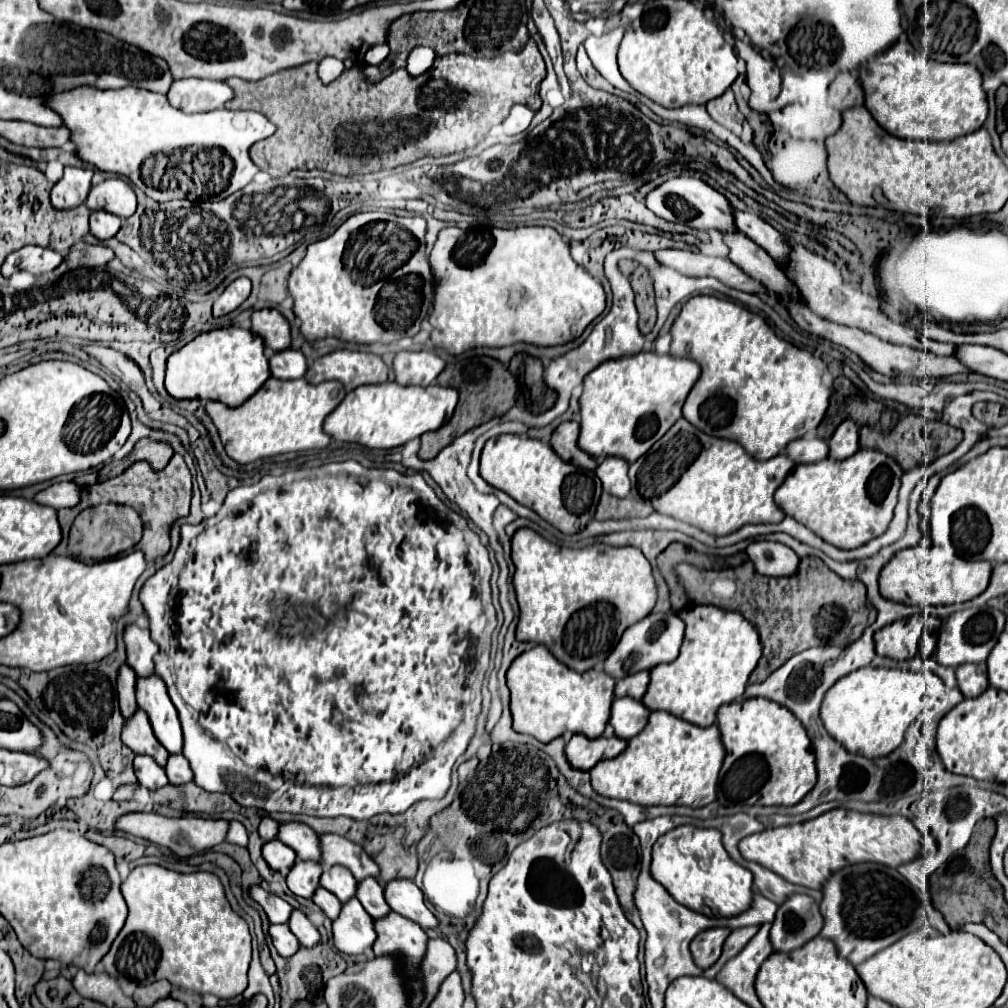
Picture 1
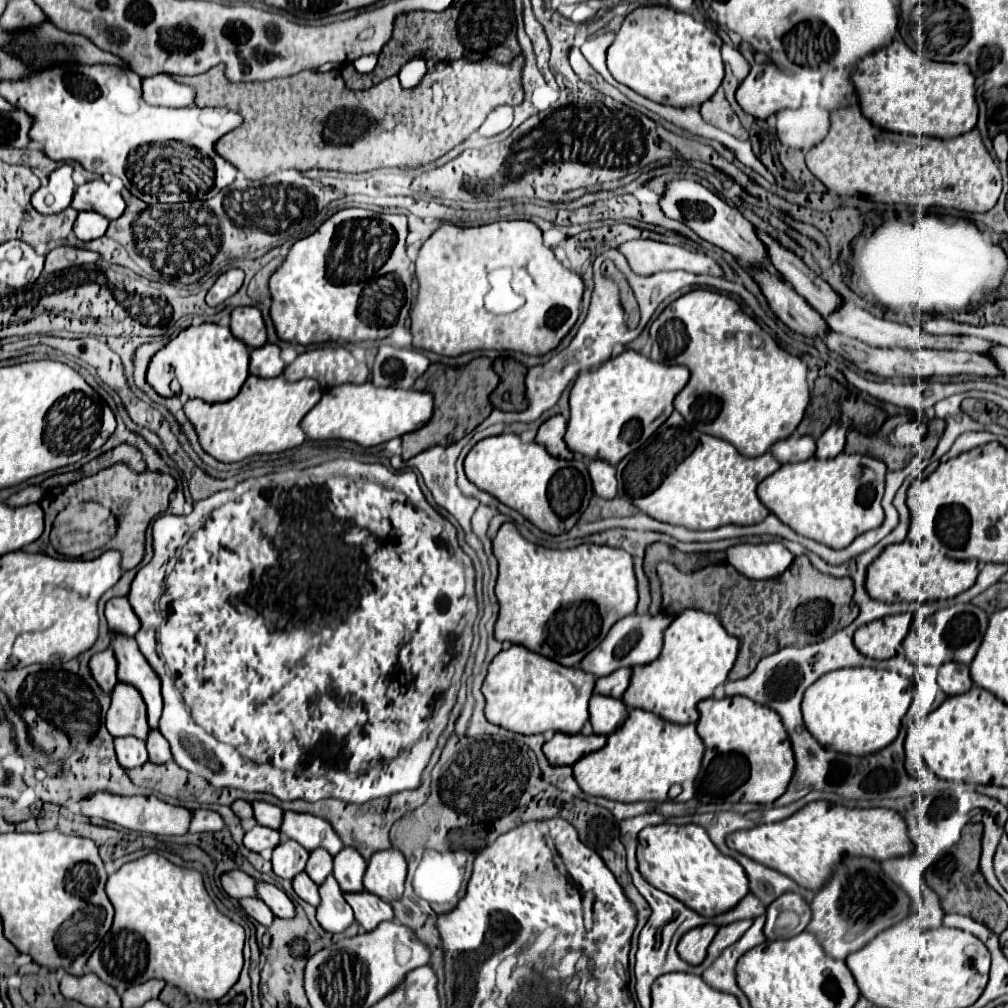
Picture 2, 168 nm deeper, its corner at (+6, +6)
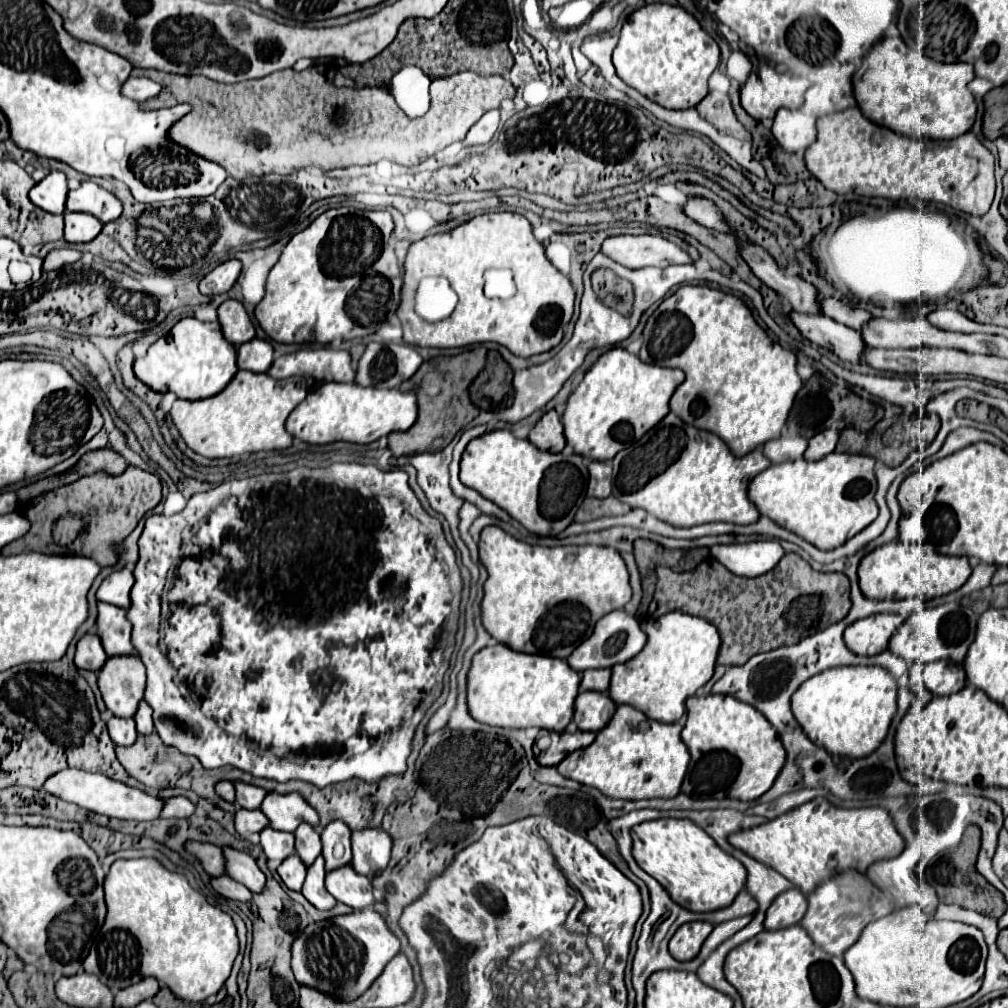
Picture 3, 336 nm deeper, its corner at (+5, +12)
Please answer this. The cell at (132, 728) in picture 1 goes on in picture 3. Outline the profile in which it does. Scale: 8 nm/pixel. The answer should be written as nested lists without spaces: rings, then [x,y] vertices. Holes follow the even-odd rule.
[[[108,657],[98,671],[98,689],[108,711],[116,717],[134,717],[146,685],[146,667],[140,657]]]

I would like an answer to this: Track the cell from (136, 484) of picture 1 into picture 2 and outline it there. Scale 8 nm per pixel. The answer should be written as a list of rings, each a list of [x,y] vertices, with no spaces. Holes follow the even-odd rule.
[[[113,465],[113,467],[107,467],[103,471],[99,471],[97,475],[91,475],[91,477],[85,477],[77,483],[71,483],[71,485],[65,485],[65,487],[57,487],[57,489],[51,489],[45,499],[39,503],[41,509],[45,511],[45,535],[41,537],[41,541],[37,541],[35,545],[29,545],[25,547],[25,551],[31,551],[33,553],[33,547],[41,547],[45,545],[45,537],[49,535],[51,531],[51,523],[53,519],[57,517],[57,513],[61,509],[65,509],[69,503],[73,501],[97,501],[97,503],[105,503],[109,505],[111,509],[119,509],[121,503],[125,499],[131,501],[131,505],[123,511],[123,515],[119,515],[119,531],[117,535],[109,541],[107,549],[119,549],[123,553],[123,561],[121,561],[121,567],[127,571],[127,569],[133,569],[141,563],[143,555],[145,555],[145,531],[149,527],[149,523],[167,511],[169,507],[169,495],[177,489],[177,481],[167,475],[167,473],[159,473],[159,471],[143,471],[143,473],[135,473],[131,471],[127,465]]]

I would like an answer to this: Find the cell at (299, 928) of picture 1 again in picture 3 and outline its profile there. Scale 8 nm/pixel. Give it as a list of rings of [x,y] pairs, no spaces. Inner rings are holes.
[[[222,847],[222,853],[226,857],[226,873],[234,881],[242,883],[252,893],[260,893],[264,889],[266,875],[258,869],[256,861],[248,853],[232,849],[232,847]]]

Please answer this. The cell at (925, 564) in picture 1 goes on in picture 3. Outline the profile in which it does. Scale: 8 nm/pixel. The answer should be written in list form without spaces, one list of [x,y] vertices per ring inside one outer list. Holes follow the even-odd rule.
[[[892,541],[876,547],[858,565],[860,589],[868,599],[934,599],[960,589],[970,577],[972,569],[968,557],[946,557],[936,551],[926,551],[922,555],[912,555],[908,547],[900,541]]]

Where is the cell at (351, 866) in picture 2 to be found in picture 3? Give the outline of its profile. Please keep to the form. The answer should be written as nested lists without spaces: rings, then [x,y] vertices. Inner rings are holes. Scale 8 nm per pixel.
[[[330,821],[322,829],[322,857],[326,859],[326,871],[342,867],[352,861],[350,851],[350,829],[342,821]]]

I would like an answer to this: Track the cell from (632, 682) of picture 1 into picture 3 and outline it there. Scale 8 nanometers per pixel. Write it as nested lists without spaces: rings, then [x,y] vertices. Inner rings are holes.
[[[588,669],[582,673],[580,691],[600,691],[606,693],[610,685],[610,669]]]

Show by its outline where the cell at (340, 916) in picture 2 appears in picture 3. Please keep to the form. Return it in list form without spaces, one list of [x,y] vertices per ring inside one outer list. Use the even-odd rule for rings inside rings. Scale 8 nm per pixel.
[[[320,855],[314,865],[308,867],[306,871],[306,881],[302,885],[302,895],[318,909],[332,909],[336,905],[336,899],[326,891],[324,887],[324,877],[326,877],[326,869],[324,869],[324,857]]]

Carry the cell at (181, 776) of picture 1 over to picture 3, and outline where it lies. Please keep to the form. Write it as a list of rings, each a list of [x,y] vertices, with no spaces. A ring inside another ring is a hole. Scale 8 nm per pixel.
[[[142,701],[142,705],[138,705],[138,713],[134,713],[134,721],[136,721],[138,733],[150,735],[154,731],[154,725],[152,725],[152,709],[150,709],[150,705],[146,701]]]

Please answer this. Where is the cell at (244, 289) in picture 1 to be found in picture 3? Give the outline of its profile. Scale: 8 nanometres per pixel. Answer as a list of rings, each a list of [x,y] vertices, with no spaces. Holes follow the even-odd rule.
[[[230,259],[230,261],[220,263],[216,269],[212,269],[200,281],[200,293],[202,295],[228,293],[240,275],[240,269],[242,269],[242,263],[238,259]]]

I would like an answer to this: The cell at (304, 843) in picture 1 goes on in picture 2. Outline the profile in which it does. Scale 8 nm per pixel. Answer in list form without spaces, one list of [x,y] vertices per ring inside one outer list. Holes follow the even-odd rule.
[[[253,803],[255,819],[259,825],[265,825],[269,829],[279,831],[281,829],[281,819],[283,819],[283,809],[271,803]]]

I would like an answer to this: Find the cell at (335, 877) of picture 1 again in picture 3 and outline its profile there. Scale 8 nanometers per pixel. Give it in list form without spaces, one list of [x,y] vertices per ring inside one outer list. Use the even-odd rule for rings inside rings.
[[[298,825],[298,831],[294,831],[294,839],[296,839],[296,855],[302,859],[304,865],[312,865],[314,859],[320,855],[322,851],[322,843],[320,843],[320,833],[318,829],[314,829],[312,825]]]

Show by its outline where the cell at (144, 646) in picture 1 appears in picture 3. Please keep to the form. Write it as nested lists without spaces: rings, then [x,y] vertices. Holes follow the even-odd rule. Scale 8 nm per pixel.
[[[126,565],[120,571],[110,573],[102,581],[96,597],[98,597],[98,601],[108,601],[112,605],[118,605],[122,609],[128,609],[130,607],[130,589],[132,589],[132,585],[134,585],[132,567]]]

